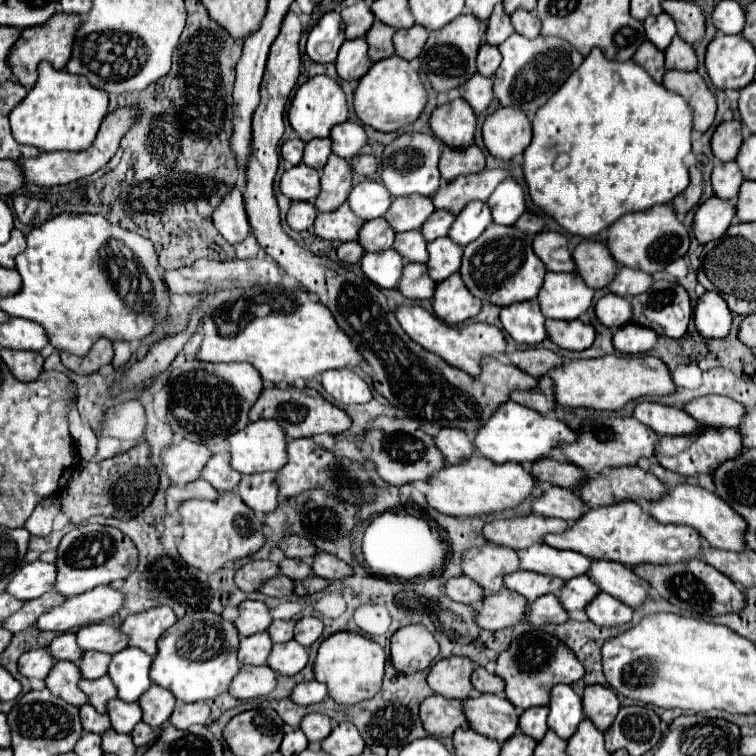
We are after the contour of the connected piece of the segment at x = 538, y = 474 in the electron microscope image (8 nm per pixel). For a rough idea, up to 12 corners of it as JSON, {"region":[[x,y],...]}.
{"region":[[552,458],[532,464],[540,482],[576,488],[584,470]]}

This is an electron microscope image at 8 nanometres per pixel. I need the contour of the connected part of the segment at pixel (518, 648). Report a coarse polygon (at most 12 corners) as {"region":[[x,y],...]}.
{"region":[[526,632],[496,674],[520,710],[546,706],[584,666],[560,640]]}

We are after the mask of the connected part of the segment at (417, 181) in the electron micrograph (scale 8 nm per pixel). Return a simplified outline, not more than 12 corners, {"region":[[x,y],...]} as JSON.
{"region":[[400,134],[382,152],[380,180],[392,196],[432,196],[440,142]]}

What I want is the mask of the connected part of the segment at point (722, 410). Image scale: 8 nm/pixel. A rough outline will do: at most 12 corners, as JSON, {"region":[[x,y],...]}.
{"region":[[704,396],[684,408],[704,428],[738,428],[744,406]]}

